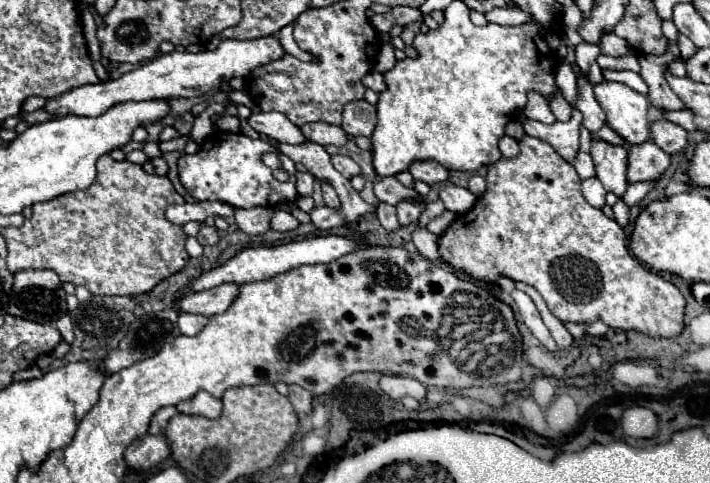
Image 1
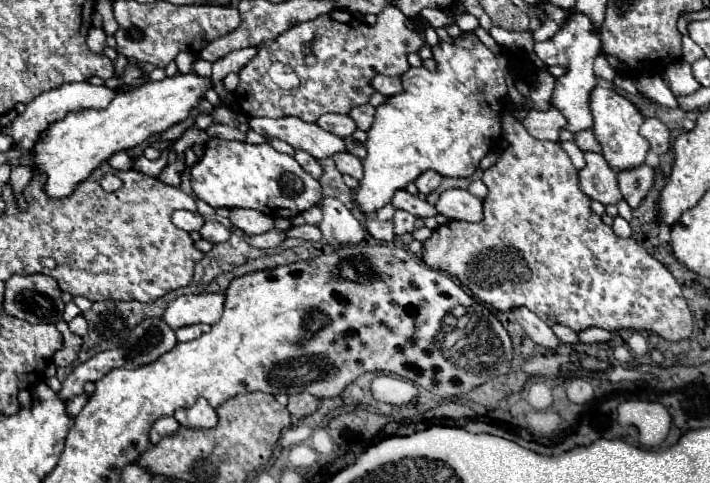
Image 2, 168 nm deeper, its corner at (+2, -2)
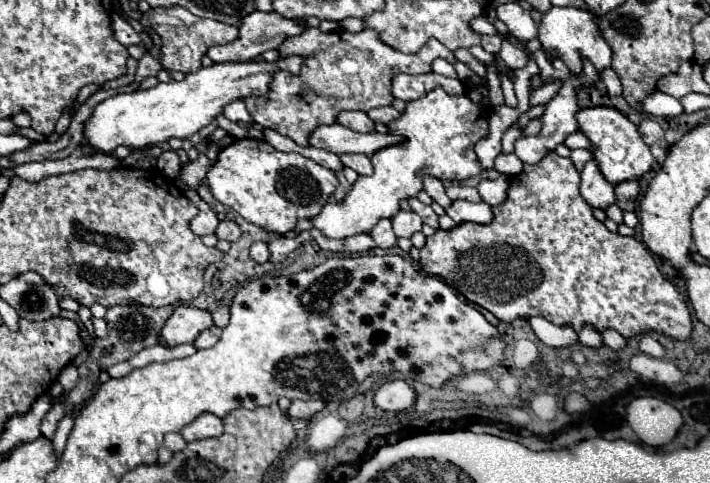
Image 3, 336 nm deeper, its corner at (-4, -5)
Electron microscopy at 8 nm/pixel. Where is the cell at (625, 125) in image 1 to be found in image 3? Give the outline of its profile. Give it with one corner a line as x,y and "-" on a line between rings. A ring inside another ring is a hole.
586,107
580,109
576,119
580,121
580,131
592,141
594,145
594,159
600,165
600,171
610,183
622,183
628,179
640,179
644,173
648,173
654,165
654,157
650,153
650,147
642,141
642,135
638,127
618,109
614,107

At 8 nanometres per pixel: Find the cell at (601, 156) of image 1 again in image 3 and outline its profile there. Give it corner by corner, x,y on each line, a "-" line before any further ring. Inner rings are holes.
590,159
582,173
580,173
582,181
580,181
580,195
592,205
592,207
600,207
606,209
610,205
616,203
616,195
614,195
614,185
610,181
606,181
606,177
602,175
596,159

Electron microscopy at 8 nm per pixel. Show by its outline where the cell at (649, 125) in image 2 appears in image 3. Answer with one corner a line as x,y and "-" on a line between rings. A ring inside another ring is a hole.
644,119
640,125
638,125
640,133
642,133
642,139
646,145
660,145
660,147
668,147
666,139
664,139
664,129
660,127
658,121
654,119

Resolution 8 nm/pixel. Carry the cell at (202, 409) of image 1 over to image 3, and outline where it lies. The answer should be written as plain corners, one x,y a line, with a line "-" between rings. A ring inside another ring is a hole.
202,413
198,415
190,425
186,425
180,435
186,441
196,441
196,439
208,439
208,437
218,437
222,435
222,419
212,415
212,413

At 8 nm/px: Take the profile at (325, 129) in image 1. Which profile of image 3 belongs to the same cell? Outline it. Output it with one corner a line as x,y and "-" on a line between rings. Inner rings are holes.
340,111
338,117
336,117
336,123
344,125
344,127
348,127
352,131
358,131
358,133
374,131
374,123
362,111

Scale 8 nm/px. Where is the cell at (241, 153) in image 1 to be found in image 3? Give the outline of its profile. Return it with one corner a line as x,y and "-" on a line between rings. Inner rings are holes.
236,139
228,147
222,147
206,179
216,201
232,207
250,223
280,235
292,231
300,219
318,215
338,185
334,171
302,155
276,151
266,141
256,139

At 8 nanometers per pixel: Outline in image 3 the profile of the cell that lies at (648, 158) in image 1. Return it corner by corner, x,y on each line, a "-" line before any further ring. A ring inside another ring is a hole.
622,181
616,185
616,205
622,211
634,211
638,195
640,195
640,183
638,181

